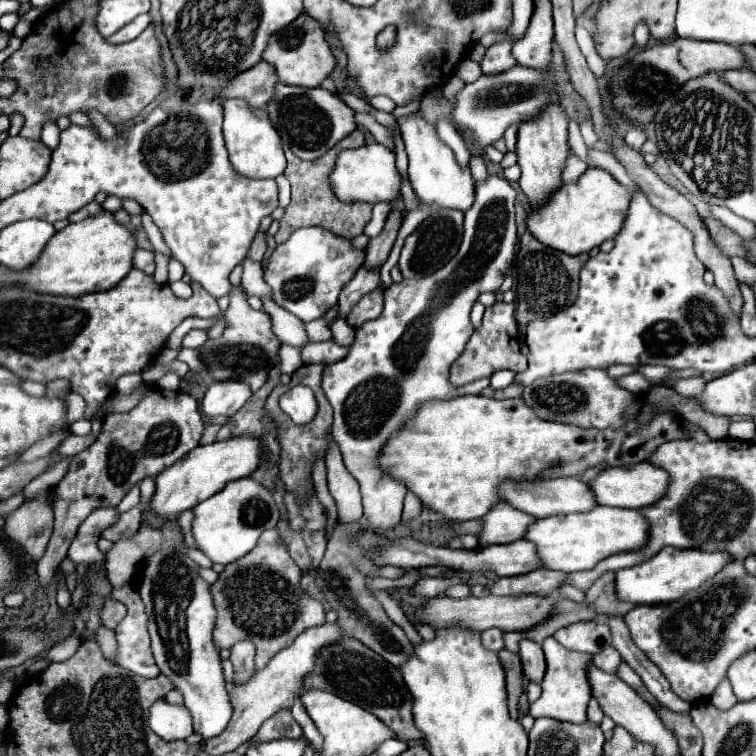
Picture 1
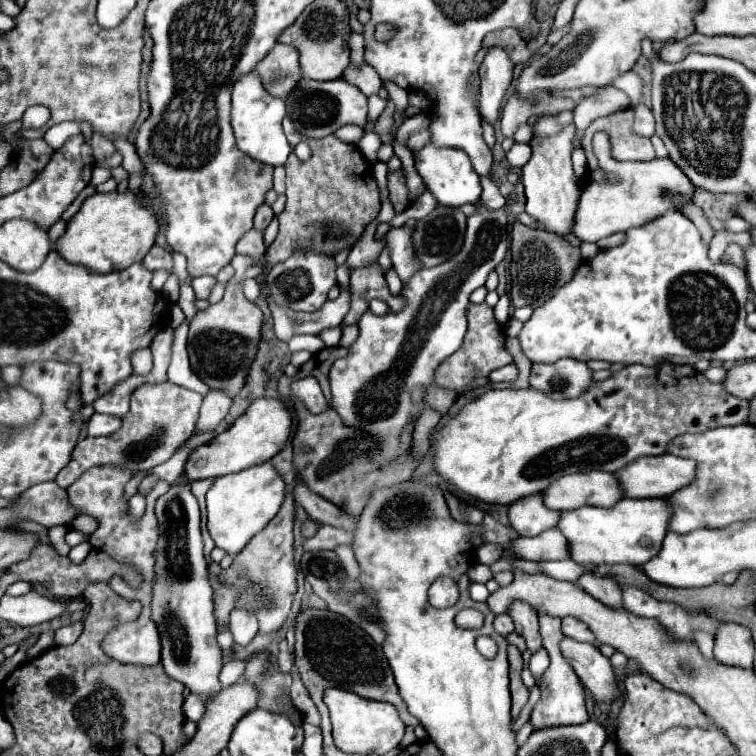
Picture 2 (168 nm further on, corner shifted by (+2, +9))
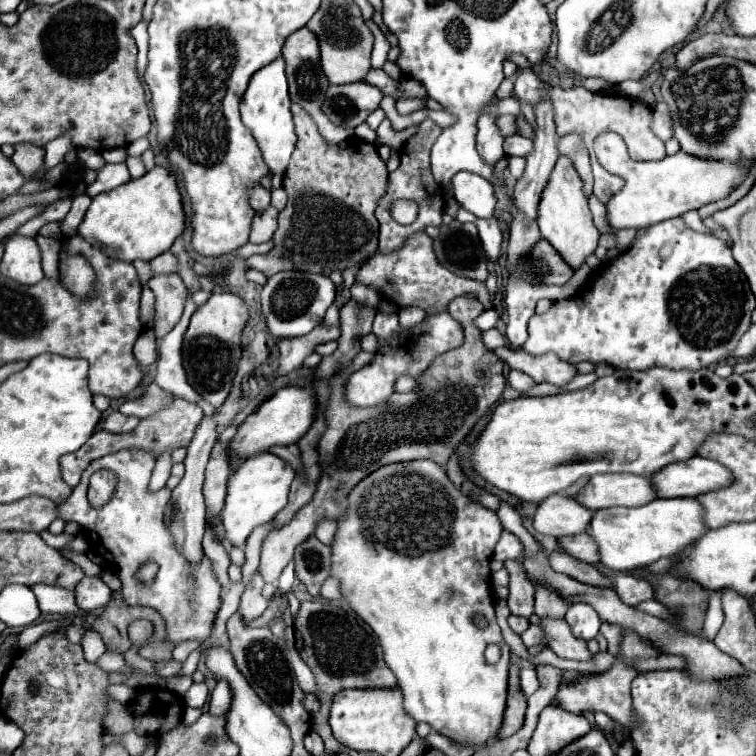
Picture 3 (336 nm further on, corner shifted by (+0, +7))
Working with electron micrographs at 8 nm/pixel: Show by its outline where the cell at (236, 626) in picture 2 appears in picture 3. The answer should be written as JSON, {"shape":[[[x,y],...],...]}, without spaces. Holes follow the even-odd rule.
{"shape":[[[259,572],[253,574],[253,578],[247,582],[245,592],[241,596],[241,604],[239,604],[239,612],[243,616],[243,620],[249,624],[251,620],[255,620],[257,616],[263,614],[263,610],[267,608],[267,600],[263,598],[261,590],[263,590],[265,580],[261,578]]]}

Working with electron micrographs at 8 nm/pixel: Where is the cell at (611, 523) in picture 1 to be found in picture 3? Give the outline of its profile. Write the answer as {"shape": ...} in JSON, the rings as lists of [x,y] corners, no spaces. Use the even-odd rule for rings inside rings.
{"shape":[[[657,498],[641,508],[609,508],[597,510],[589,526],[589,534],[599,544],[601,564],[611,570],[629,572],[641,566],[649,566],[659,558],[671,558],[693,546],[709,526],[703,522],[705,508],[697,498]]]}

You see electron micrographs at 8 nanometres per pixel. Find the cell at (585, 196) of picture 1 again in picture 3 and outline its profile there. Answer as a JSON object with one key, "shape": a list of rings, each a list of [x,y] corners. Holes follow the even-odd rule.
{"shape":[[[601,134],[595,142],[595,154],[607,172],[617,174],[625,180],[625,186],[607,204],[607,220],[615,230],[653,226],[661,220],[677,218],[689,210],[717,202],[729,196],[747,178],[753,166],[753,162],[713,160],[683,154],[681,150],[657,162],[637,162],[629,158],[627,146],[617,134]]]}

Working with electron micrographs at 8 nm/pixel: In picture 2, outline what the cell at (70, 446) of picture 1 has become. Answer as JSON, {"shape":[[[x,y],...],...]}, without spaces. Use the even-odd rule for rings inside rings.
{"shape":[[[93,414],[87,422],[87,436],[109,436],[121,424],[121,418],[107,416],[107,414]]]}

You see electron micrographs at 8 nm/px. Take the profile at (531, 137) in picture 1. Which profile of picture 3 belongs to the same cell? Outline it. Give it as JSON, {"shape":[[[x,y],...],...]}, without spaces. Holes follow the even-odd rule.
{"shape":[[[561,156],[555,164],[555,170],[551,172],[549,184],[543,190],[541,202],[539,202],[539,230],[543,234],[543,238],[561,254],[561,258],[573,268],[577,270],[581,264],[585,264],[585,260],[595,252],[597,244],[599,244],[599,230],[593,224],[589,206],[587,206],[587,198],[583,194],[583,182],[579,178],[579,174],[573,168],[573,162],[565,156]]]}

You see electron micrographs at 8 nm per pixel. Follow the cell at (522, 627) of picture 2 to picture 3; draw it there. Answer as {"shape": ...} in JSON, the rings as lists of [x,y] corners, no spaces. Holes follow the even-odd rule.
{"shape":[[[507,560],[505,568],[509,572],[509,610],[511,614],[531,618],[533,616],[533,604],[535,604],[535,590],[533,582],[529,580],[523,564],[515,560]]]}

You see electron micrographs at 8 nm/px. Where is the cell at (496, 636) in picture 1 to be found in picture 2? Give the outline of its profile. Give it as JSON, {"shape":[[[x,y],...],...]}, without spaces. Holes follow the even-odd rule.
{"shape":[[[503,614],[503,616],[495,616],[495,620],[493,620],[493,628],[495,628],[495,632],[497,634],[501,634],[501,636],[507,636],[509,632],[513,632],[513,620],[511,620],[511,616],[509,614]]]}

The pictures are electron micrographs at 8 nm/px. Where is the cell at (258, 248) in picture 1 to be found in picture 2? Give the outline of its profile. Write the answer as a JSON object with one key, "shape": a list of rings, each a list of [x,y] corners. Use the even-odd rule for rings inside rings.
{"shape":[[[261,204],[259,208],[257,208],[257,214],[255,214],[255,230],[265,230],[269,224],[271,224],[271,220],[273,220],[273,210],[271,210],[271,206],[267,206],[267,204]]]}

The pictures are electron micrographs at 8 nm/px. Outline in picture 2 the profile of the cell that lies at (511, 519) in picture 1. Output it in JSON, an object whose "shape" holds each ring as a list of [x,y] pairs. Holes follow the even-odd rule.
{"shape":[[[531,494],[509,504],[507,518],[509,518],[509,526],[519,536],[537,536],[557,524],[559,512],[549,510],[543,504],[541,494]]]}

